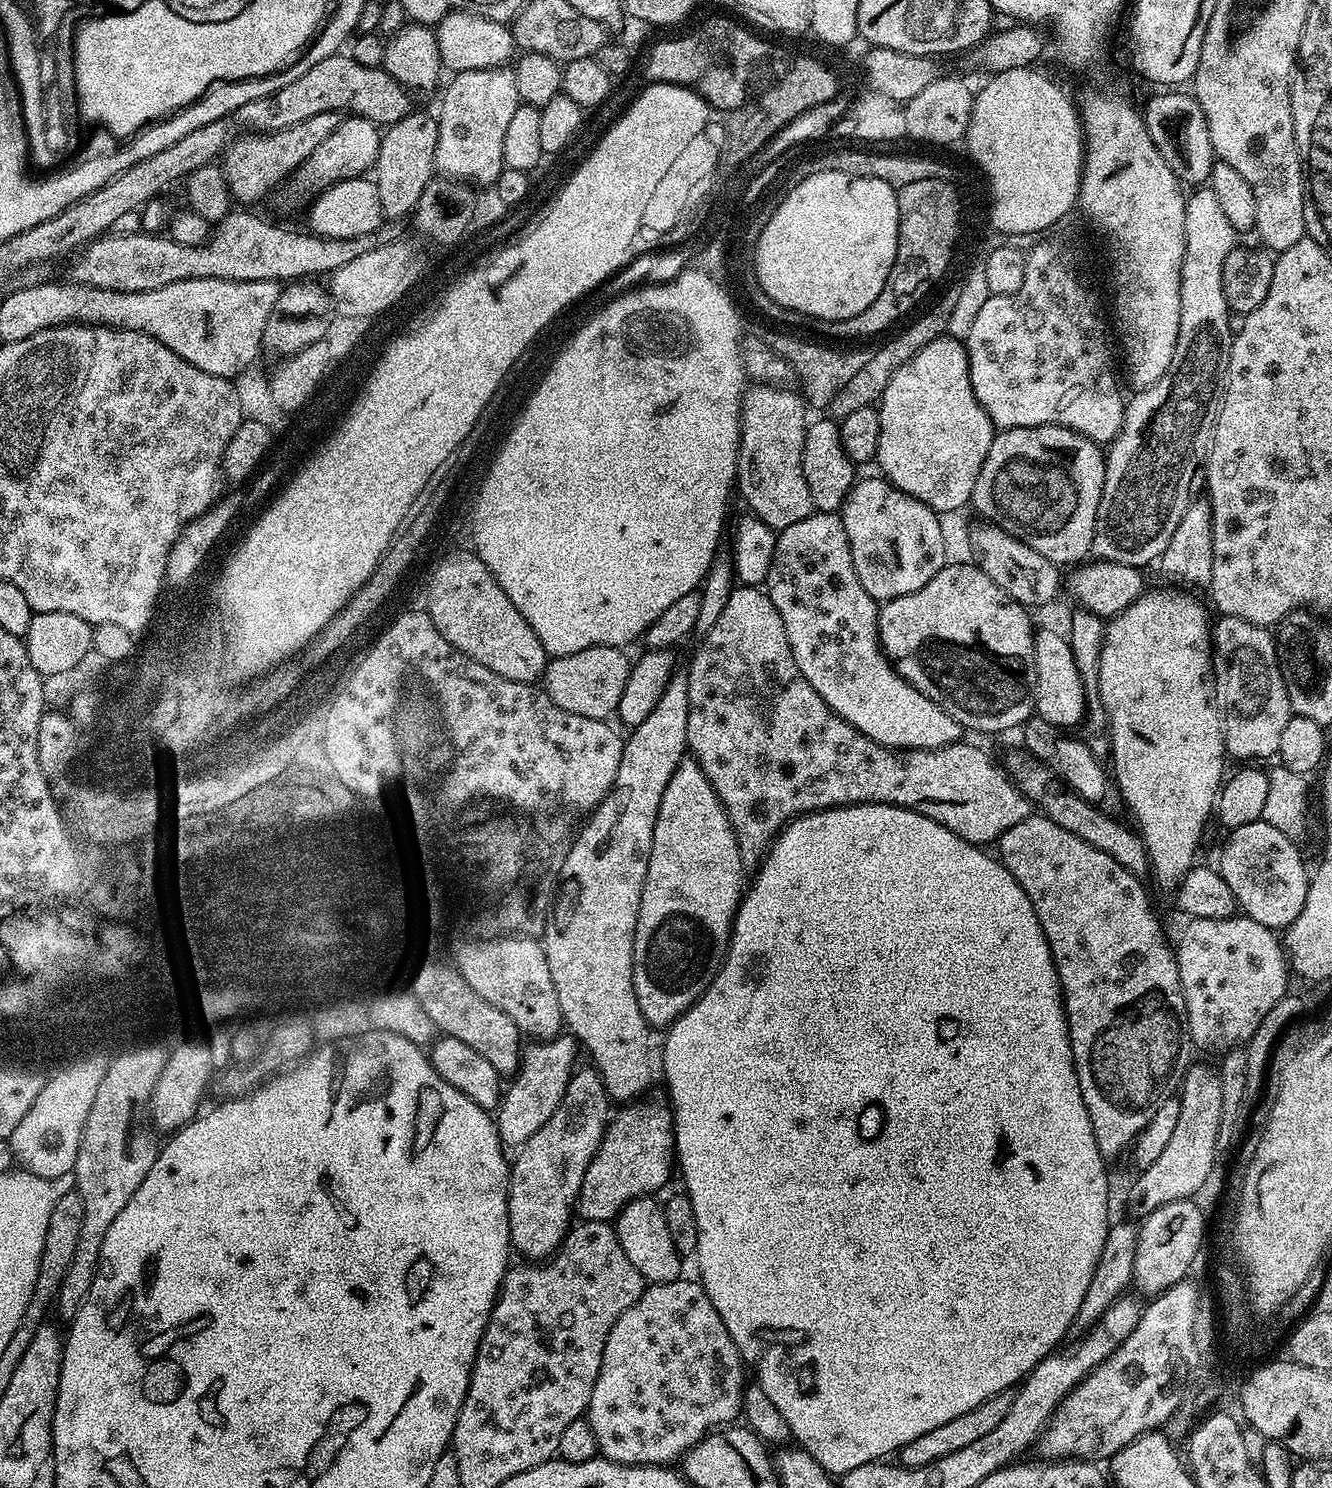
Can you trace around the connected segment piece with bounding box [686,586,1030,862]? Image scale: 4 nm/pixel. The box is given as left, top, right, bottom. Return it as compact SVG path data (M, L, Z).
M736 586L733 587L730 598L726 602L726 610L718 614L718 622L702 639L700 649L692 656L692 665L686 668L689 680L689 728L688 745L691 755L700 764L700 769L706 774L710 786L718 794L722 806L728 815L728 821L732 823L732 829L736 835L736 841L740 847L740 856L746 862L759 861L771 848L773 840L780 834L781 828L789 824L798 816L805 816L808 812L820 812L823 808L842 808L845 804L892 804L896 808L908 808L912 812L922 814L958 834L966 842L983 846L991 842L999 841L1000 836L1010 830L1018 822L1022 822L1030 815L1030 803L1027 797L1020 793L1012 783L1011 776L999 763L996 764L976 744L947 744L934 750L893 750L883 748L878 742L866 738L854 726L850 726L834 710L822 700L822 694L802 678L802 670L794 662L794 654L790 650L790 642L786 638L786 626L782 626L782 618L778 610L774 610L774 602L768 597L767 591L760 586Z

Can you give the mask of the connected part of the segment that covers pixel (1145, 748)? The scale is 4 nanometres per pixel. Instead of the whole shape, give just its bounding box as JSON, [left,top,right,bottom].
[1098,591,1226,890]

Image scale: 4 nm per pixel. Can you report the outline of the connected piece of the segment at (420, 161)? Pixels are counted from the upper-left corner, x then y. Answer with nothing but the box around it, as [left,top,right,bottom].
[374,110,438,222]

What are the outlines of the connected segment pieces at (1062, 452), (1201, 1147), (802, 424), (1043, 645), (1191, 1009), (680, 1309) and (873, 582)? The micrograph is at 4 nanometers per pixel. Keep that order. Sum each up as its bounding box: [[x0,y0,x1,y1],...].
[[970,424,1106,566],[1126,1062,1222,1220],[738,382,813,530],[1034,628,1088,730],[1174,914,1290,1054],[586,1278,746,1466],[842,476,946,602]]

